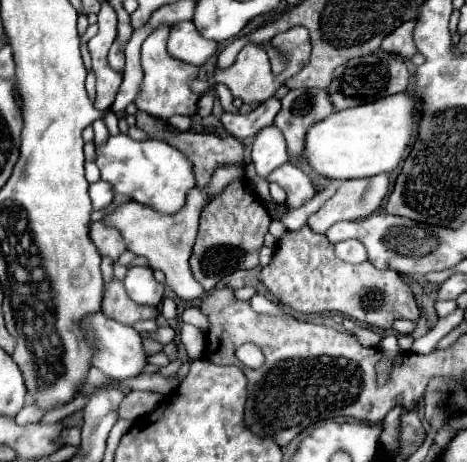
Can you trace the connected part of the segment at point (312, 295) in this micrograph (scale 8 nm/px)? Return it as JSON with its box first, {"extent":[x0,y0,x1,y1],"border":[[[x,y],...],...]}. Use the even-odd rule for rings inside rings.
{"extent":[259,225,419,329],"border":[[[303,225],[299,231],[285,231],[267,267],[261,269],[259,281],[283,305],[299,313],[337,311],[355,321],[389,329],[395,319],[419,319],[419,309],[411,287],[397,271],[377,269],[371,263],[347,265],[335,255],[334,244],[321,233]]]}

